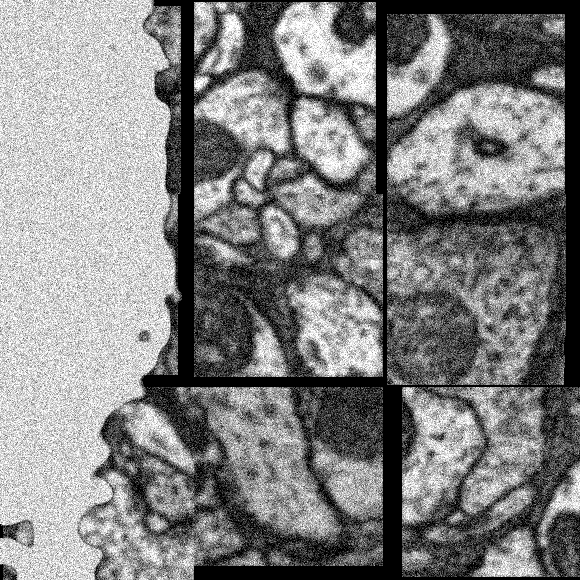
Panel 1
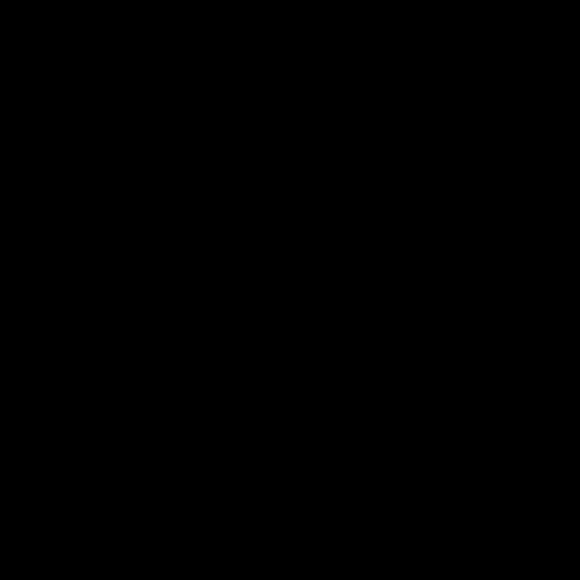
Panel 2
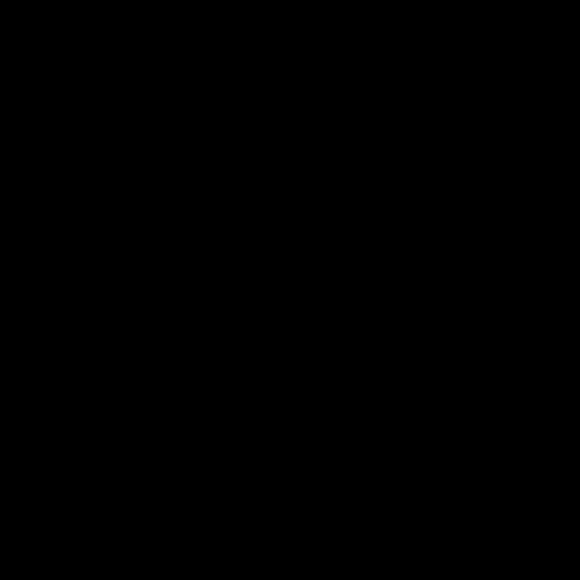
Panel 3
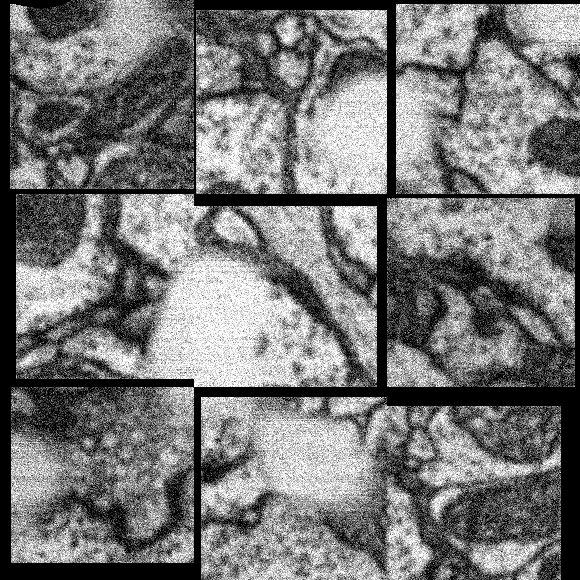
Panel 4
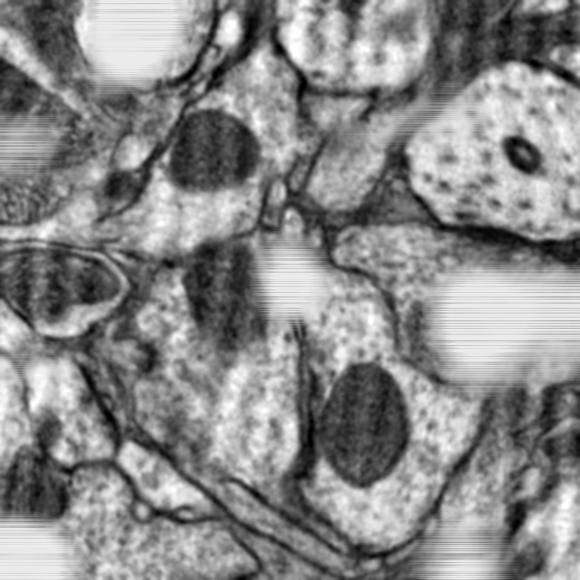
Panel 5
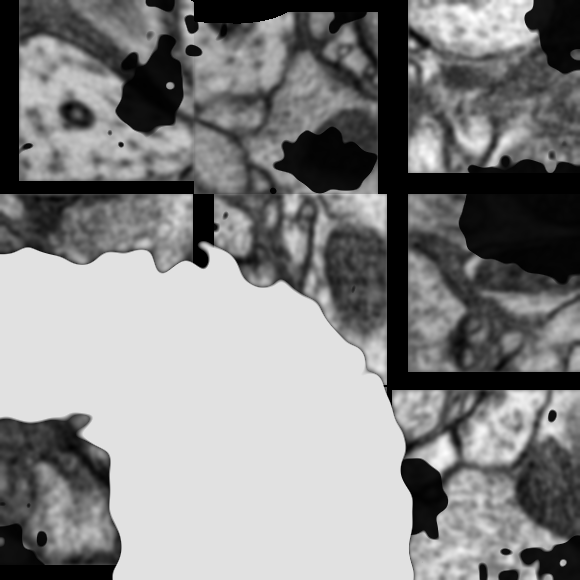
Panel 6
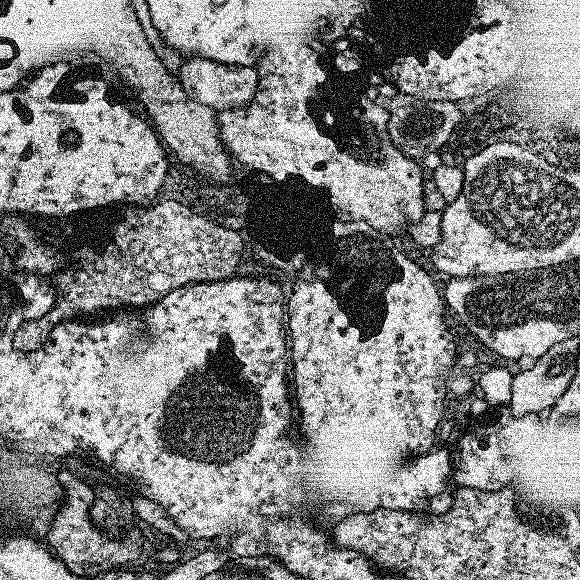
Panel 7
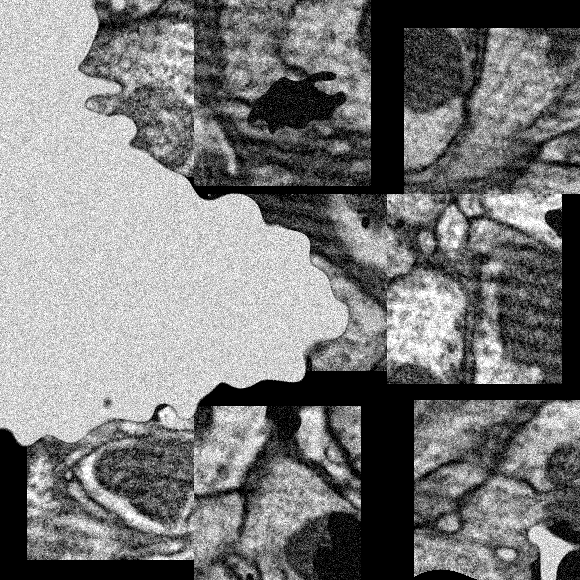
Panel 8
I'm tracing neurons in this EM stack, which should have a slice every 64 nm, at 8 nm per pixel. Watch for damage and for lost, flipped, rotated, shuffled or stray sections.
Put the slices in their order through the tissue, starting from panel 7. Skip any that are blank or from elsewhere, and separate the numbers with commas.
7, 4, 6, 5, 8, 1

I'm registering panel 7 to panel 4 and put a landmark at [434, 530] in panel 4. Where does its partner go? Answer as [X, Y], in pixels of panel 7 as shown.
[453, 318]

